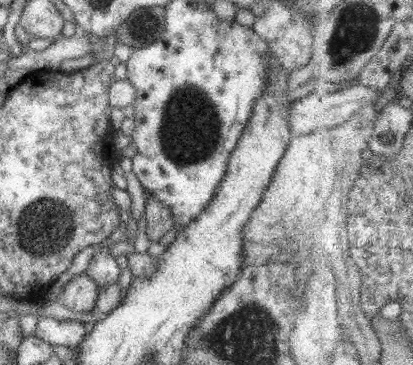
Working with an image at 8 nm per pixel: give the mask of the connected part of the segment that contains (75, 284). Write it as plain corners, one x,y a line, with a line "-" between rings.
86,274
71,277
62,290
65,308
71,312
93,312
98,289

